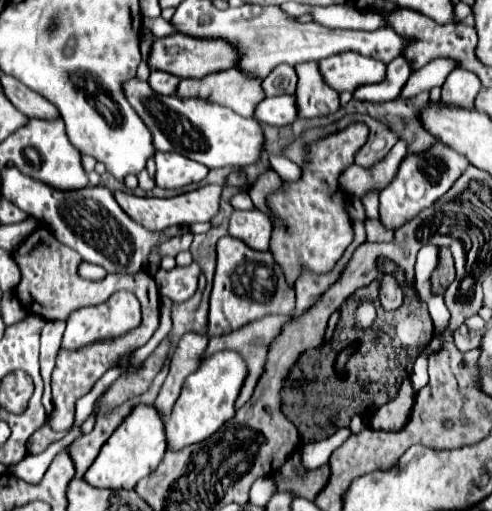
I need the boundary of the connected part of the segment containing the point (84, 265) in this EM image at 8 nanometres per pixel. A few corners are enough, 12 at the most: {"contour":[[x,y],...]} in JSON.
{"contour":[[81,261],[79,273],[89,281],[107,275],[105,269]]}

